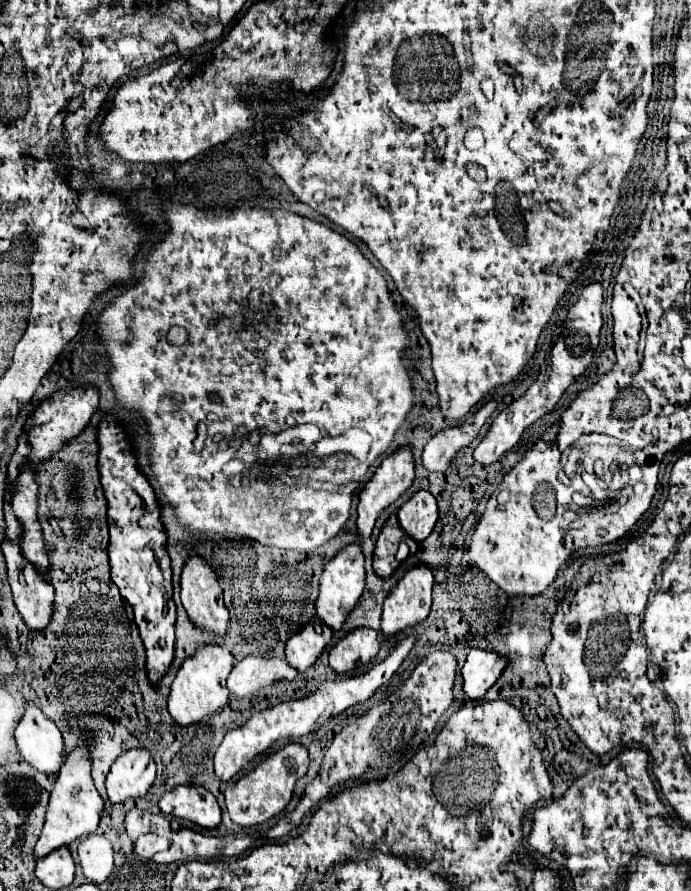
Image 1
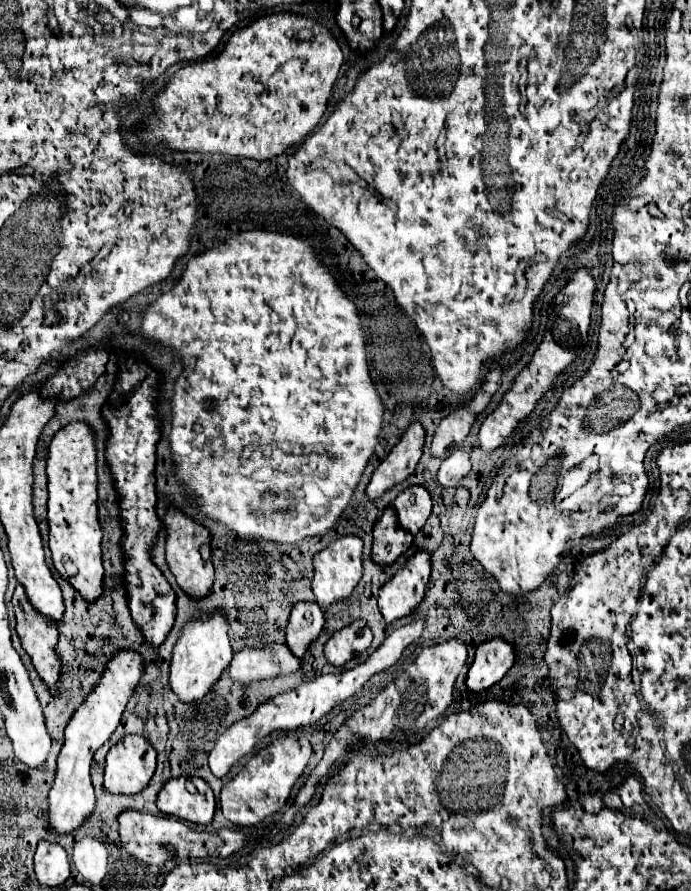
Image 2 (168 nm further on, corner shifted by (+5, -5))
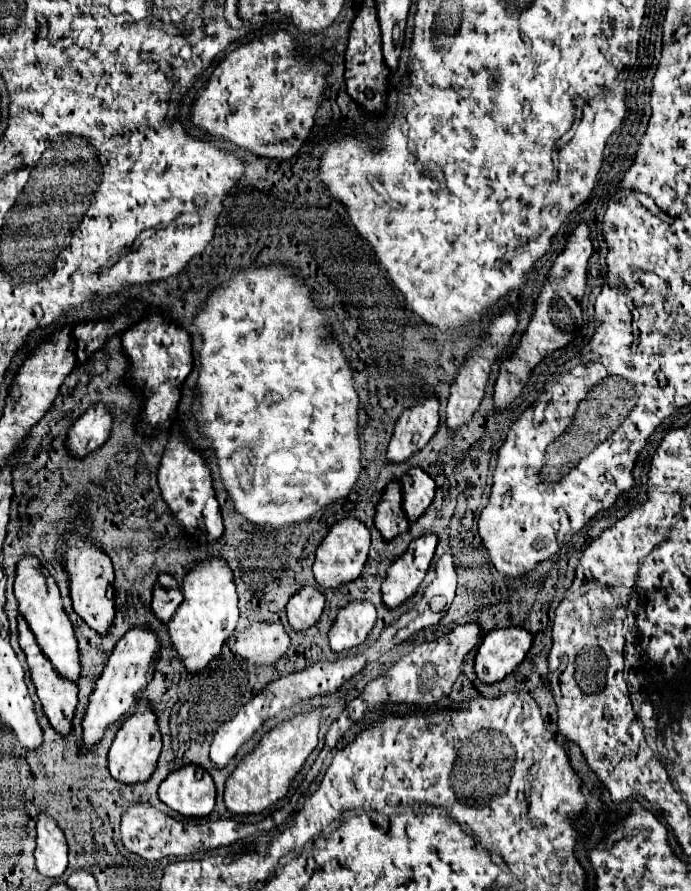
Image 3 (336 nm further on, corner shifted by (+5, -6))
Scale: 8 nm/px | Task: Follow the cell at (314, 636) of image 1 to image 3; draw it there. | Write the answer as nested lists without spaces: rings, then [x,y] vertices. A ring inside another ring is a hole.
[[[301,588],[287,604],[287,620],[293,630],[307,630],[321,618],[325,598],[317,588]]]

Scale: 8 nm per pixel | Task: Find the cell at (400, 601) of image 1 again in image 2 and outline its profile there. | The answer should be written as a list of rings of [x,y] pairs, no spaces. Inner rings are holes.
[[[417,551],[407,563],[381,587],[379,611],[387,623],[409,615],[423,599],[425,585],[429,581],[431,559],[427,551]]]

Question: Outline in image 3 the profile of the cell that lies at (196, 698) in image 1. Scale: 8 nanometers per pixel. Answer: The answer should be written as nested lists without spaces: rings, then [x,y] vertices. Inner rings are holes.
[[[207,558],[203,564],[199,564],[185,576],[183,596],[185,598],[177,612],[173,614],[167,632],[171,636],[175,652],[183,660],[185,670],[191,676],[195,676],[201,670],[205,670],[209,662],[221,656],[223,646],[227,644],[239,620],[237,592],[229,566],[225,566],[225,562],[219,558]]]

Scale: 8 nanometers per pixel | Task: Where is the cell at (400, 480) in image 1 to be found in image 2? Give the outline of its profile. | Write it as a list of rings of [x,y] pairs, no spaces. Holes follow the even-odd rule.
[[[413,421],[401,435],[399,443],[373,471],[373,477],[367,485],[367,495],[371,499],[381,497],[387,489],[405,481],[415,471],[415,465],[421,459],[423,443],[425,443],[425,427],[419,421]]]

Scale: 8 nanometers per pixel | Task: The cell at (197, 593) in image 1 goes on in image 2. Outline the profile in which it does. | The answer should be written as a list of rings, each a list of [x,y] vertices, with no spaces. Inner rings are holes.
[[[175,505],[167,507],[163,523],[167,527],[167,565],[169,565],[171,573],[175,575],[179,587],[193,599],[207,597],[213,587],[213,563],[211,563],[211,559],[201,555],[201,545],[205,545],[209,541],[209,529],[203,527],[201,523],[189,519]]]

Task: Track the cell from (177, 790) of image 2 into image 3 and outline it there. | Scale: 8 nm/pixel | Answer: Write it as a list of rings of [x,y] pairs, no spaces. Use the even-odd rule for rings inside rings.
[[[185,766],[177,772],[171,772],[159,786],[159,800],[183,816],[203,818],[209,816],[215,806],[215,784],[207,772],[203,772],[201,778],[197,778],[195,774],[197,774],[195,766]]]

